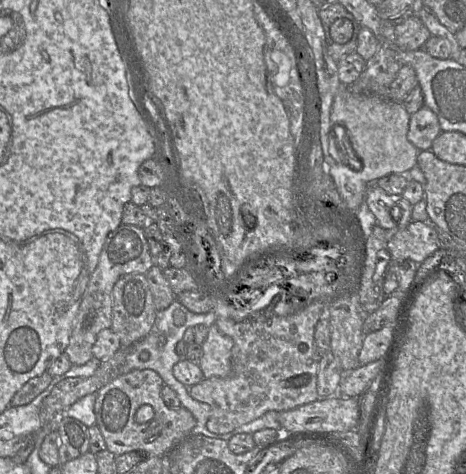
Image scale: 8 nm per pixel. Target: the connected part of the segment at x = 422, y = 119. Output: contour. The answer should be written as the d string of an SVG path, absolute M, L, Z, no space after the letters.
M423 106L410 114L407 138L418 150L431 150L433 140L441 132L438 118L429 108Z

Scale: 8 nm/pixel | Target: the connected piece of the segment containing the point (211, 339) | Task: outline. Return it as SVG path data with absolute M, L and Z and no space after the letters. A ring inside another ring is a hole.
M214 323L208 328L208 335L201 347L203 353L198 365L204 378L227 376L231 369L233 340Z

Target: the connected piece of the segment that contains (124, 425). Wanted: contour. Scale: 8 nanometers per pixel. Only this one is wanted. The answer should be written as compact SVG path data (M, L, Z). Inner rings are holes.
M133 370L112 380L98 390L94 404L96 425L105 440L106 448L118 456L131 451L140 451L148 456L162 457L178 445L196 425L192 413L186 408L170 409L164 403L161 389L164 382L154 370ZM142 405L149 405L154 411L151 421L138 424L135 421L137 410Z

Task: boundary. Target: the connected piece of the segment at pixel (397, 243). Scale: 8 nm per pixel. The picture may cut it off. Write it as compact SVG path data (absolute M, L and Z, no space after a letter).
M411 221L406 227L391 233L388 250L391 260L412 260L421 264L440 248L438 235L433 227Z

